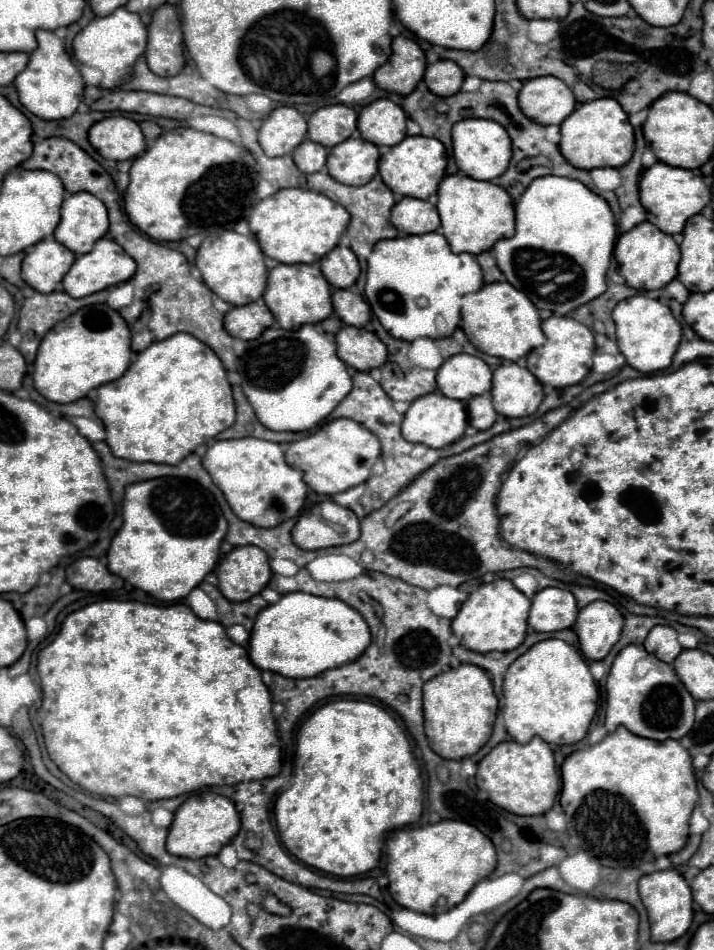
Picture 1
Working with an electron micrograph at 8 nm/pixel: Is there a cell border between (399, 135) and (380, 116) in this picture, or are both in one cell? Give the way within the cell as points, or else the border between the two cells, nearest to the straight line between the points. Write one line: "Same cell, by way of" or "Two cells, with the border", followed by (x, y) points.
Same cell, by way of (391, 125)

